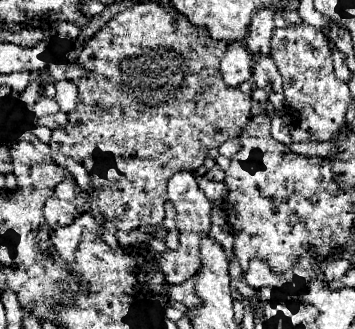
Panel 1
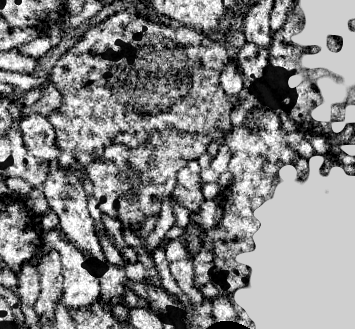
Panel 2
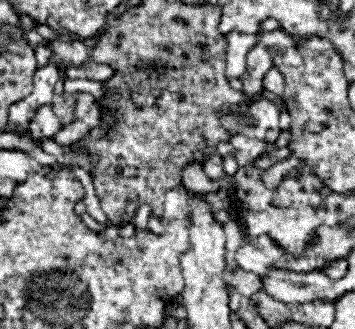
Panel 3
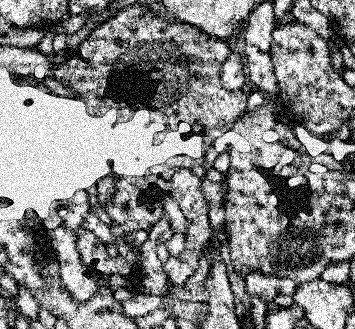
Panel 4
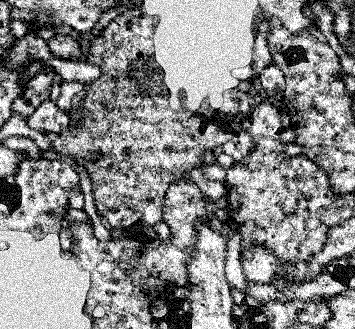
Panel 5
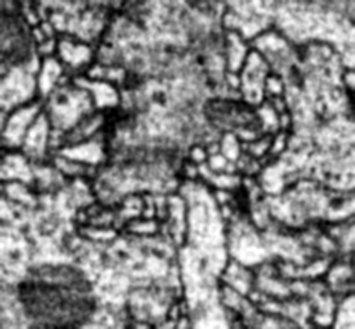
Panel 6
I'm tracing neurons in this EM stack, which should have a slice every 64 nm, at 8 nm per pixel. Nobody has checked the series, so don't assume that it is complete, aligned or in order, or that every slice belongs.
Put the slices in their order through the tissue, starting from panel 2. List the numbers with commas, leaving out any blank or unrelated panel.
2, 4, 1, 5, 3, 6

